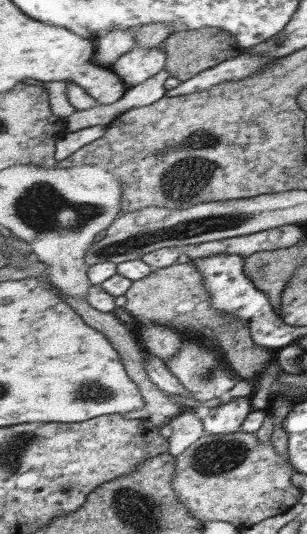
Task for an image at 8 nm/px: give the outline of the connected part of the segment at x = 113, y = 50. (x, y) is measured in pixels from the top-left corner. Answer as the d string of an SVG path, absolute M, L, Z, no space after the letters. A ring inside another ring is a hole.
M136 27L115 29L97 37L94 45L95 54L91 62L97 67L110 69L115 59L125 54L136 42L133 33Z

